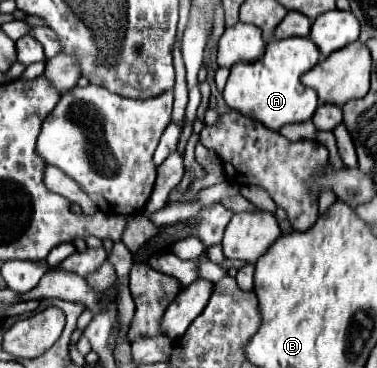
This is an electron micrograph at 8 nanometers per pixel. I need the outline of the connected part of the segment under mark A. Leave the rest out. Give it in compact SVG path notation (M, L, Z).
M285 38L271 40L261 60L251 64L235 64L225 84L223 98L233 110L261 122L271 130L279 130L285 124L307 122L313 118L319 106L317 92L301 84L301 74L311 70L321 58L319 48L309 38Z

